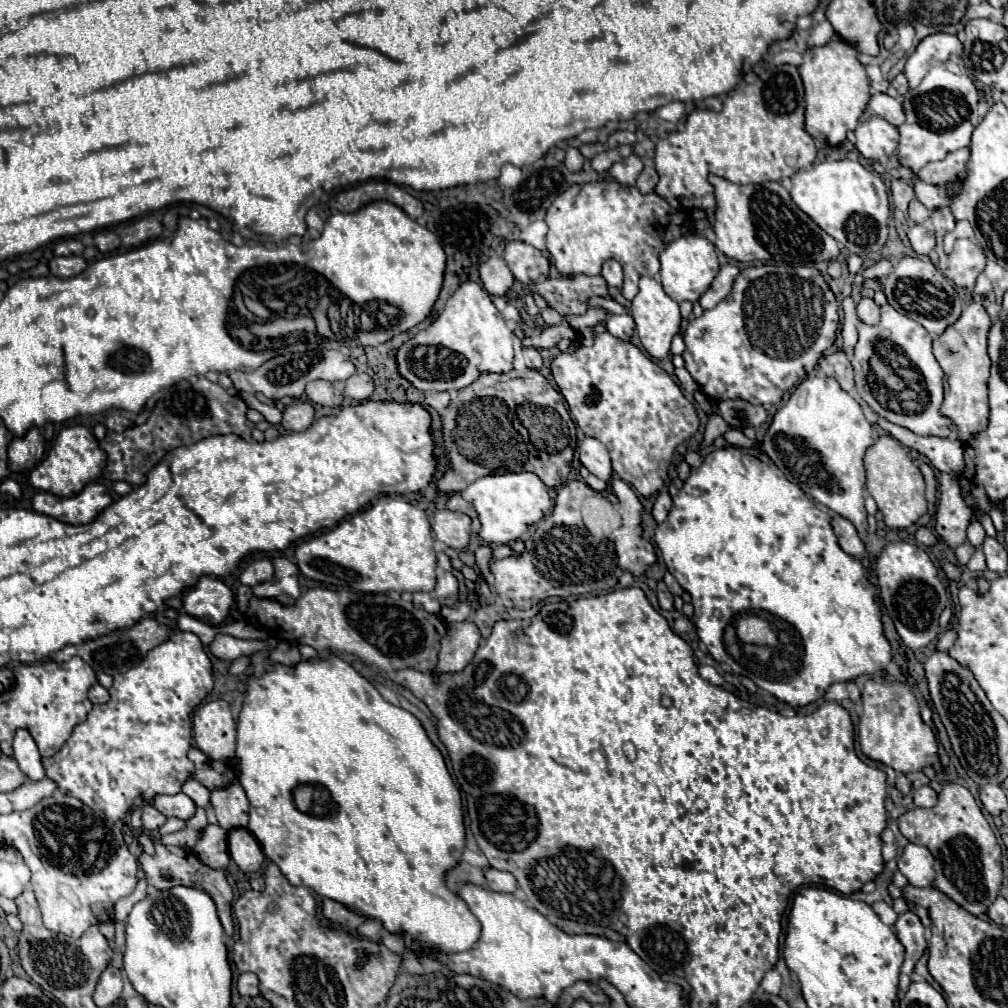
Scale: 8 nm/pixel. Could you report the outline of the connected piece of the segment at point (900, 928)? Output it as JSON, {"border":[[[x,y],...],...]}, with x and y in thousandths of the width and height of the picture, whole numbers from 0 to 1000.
{"border":[[[901,903],[891,909],[887,923],[889,923],[891,933],[899,940],[899,950],[897,950],[895,964],[893,964],[893,982],[899,984],[905,974],[903,966],[907,964],[909,954],[915,950],[915,946],[919,942],[919,921],[915,919],[913,911],[905,903]]]}

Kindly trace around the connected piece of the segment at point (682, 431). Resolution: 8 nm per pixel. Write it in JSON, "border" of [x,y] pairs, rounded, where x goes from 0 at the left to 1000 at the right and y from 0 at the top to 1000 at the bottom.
{"border":[[[603,329],[591,331],[587,343],[573,343],[569,349],[554,351],[548,357],[548,371],[558,393],[563,399],[565,411],[569,413],[573,425],[581,433],[595,437],[603,444],[609,468],[637,494],[645,494],[647,490],[659,486],[663,464],[673,452],[673,440],[683,437],[694,423],[688,401],[677,391],[667,373],[661,371],[653,361],[649,361],[627,339],[613,337]]]}

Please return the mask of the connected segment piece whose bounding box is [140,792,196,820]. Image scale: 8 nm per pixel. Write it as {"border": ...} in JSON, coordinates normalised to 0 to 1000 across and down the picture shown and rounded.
{"border":[[[181,786],[173,788],[173,790],[165,790],[165,788],[157,788],[155,792],[151,794],[143,794],[139,792],[139,798],[153,798],[163,810],[175,810],[175,812],[181,812],[181,813],[187,813],[188,810],[192,810],[194,806],[194,798]]]}

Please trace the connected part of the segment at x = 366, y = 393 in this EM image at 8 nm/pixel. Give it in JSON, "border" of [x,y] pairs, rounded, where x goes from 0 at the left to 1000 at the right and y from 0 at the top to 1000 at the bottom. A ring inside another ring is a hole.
{"border":[[[353,369],[349,375],[343,377],[343,391],[355,399],[359,397],[365,397],[371,389],[371,379],[365,371],[359,371],[359,369]]]}

